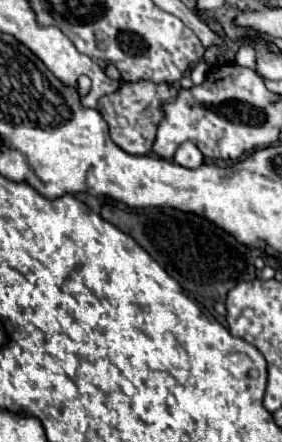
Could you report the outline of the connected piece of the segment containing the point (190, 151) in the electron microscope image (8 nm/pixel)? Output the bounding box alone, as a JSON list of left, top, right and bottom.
[174,142,202,168]

